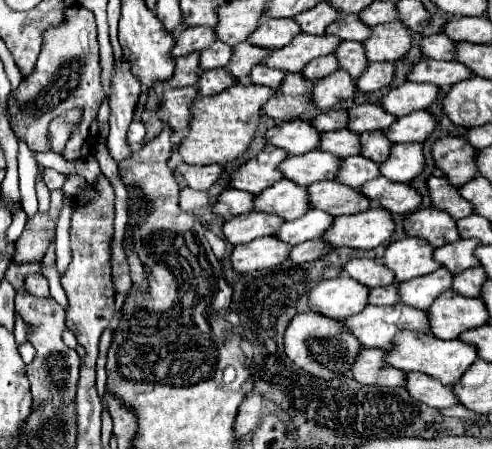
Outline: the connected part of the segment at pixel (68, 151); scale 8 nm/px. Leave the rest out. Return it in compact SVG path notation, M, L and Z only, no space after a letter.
M70 6L64 16L64 24L46 28L42 40L42 52L34 64L30 76L24 76L20 86L8 96L10 128L16 138L24 140L30 150L48 150L48 124L70 108L82 108L82 122L75 128L63 152L65 160L86 158L98 140L98 108L104 100L104 90L100 82L100 58L96 40L96 20L94 14L84 6Z

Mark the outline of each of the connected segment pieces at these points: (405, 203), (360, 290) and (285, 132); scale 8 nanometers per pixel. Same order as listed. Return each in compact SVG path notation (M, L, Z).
M382 176L362 184L362 188L358 188L358 192L362 196L366 196L372 202L378 202L380 208L392 212L392 214L410 214L418 208L420 204L420 194L410 188L408 184L400 184L400 182L390 182L384 180Z
M340 276L318 282L308 294L308 304L310 310L328 318L346 320L362 312L362 308L368 304L368 292L370 290L364 284L358 284L348 276Z
M290 120L290 122L280 122L274 128L270 128L264 134L266 142L274 148L282 148L288 154L304 154L310 152L318 146L320 134L316 128L312 128L304 120Z

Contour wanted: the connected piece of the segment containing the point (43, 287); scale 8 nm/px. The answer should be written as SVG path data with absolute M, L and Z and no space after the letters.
M34 274L34 276L26 276L26 284L24 290L32 296L50 296L48 292L48 280L42 274Z

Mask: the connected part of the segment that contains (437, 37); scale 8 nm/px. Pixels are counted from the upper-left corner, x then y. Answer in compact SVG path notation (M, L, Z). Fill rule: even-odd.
M434 34L434 36L426 36L420 40L422 54L426 58L434 58L434 60L452 60L454 58L454 46L456 46L456 42L452 42L444 34Z

